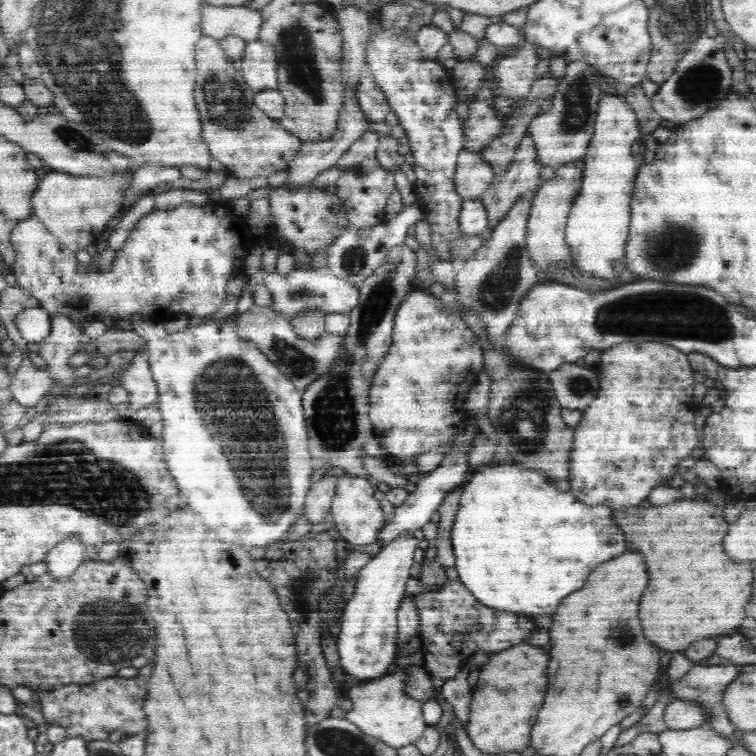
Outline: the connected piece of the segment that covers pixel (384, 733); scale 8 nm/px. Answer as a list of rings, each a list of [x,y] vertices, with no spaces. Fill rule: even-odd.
[[[394,672],[380,680],[370,680],[370,684],[355,686],[348,690],[347,697],[352,698],[353,708],[347,712],[345,720],[356,725],[370,738],[381,740],[392,748],[402,748],[416,742],[426,729],[420,702],[405,694],[404,672]]]

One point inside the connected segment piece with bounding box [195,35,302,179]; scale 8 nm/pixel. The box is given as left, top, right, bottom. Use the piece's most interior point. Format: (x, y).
(248, 143)

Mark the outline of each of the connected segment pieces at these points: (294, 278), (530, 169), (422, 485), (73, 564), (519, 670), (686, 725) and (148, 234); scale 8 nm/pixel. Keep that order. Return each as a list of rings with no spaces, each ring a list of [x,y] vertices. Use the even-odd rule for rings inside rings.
[[[261,268],[258,278],[272,293],[271,309],[290,321],[292,318],[298,318],[299,311],[308,310],[311,307],[317,307],[327,315],[332,312],[347,313],[358,304],[359,287],[334,276],[328,268],[317,270],[317,272],[294,269],[287,275],[282,275],[278,271],[267,272]]]
[[[526,133],[517,146],[509,169],[494,174],[488,192],[480,198],[486,209],[489,228],[493,229],[508,214],[522,194],[534,192],[541,185],[543,166],[536,162],[536,155],[533,140]]]
[[[472,424],[458,440],[458,454],[450,454],[450,456],[444,456],[444,462],[440,462],[439,466],[426,475],[418,477],[416,490],[411,492],[407,500],[401,506],[396,507],[394,516],[390,519],[386,519],[382,530],[378,533],[377,541],[380,542],[383,547],[390,542],[394,542],[398,536],[402,534],[408,534],[408,532],[418,532],[422,527],[430,522],[430,518],[434,512],[438,511],[438,508],[442,505],[444,498],[453,489],[460,485],[463,485],[471,475],[468,475],[468,444],[472,442],[472,436],[478,432],[476,424]]]
[[[70,536],[50,549],[44,560],[48,575],[54,576],[54,579],[64,579],[75,574],[84,560],[86,549],[80,539],[77,536]]]
[[[520,644],[490,656],[478,678],[478,698],[472,698],[470,722],[465,727],[470,743],[480,752],[498,754],[518,752],[526,755],[530,749],[530,730],[536,724],[538,710],[544,702],[548,676],[544,674],[550,662],[548,652],[538,646]]]
[[[672,700],[664,709],[662,721],[670,730],[688,730],[706,724],[708,717],[699,704],[691,700]]]
[[[183,202],[172,210],[154,210],[143,215],[130,230],[126,245],[116,251],[111,271],[108,272],[85,268],[78,262],[76,252],[64,247],[35,216],[16,224],[10,243],[16,251],[11,269],[14,283],[39,300],[39,306],[46,312],[51,315],[64,314],[77,326],[86,320],[97,320],[103,312],[114,319],[128,319],[137,314],[159,322],[177,314],[186,314],[189,318],[208,318],[224,306],[228,298],[228,280],[244,272],[244,252],[254,244],[247,220],[230,212],[222,204],[198,205],[190,202]]]

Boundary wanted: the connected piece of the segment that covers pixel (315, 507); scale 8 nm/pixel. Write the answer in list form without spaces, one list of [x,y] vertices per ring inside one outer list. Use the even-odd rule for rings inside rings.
[[[338,477],[323,478],[312,484],[304,506],[304,517],[310,524],[318,524],[331,512]]]

